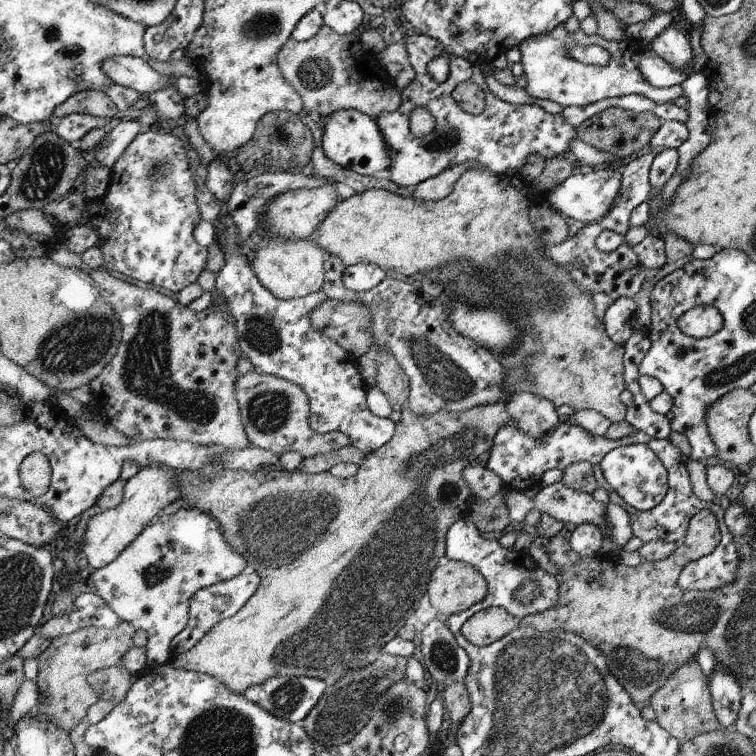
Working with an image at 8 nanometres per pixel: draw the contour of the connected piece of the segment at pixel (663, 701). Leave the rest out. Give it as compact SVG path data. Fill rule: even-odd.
M696 660L685 663L675 674L672 674L667 684L650 698L648 704L656 713L658 725L680 742L717 729L719 725L715 719L709 682Z

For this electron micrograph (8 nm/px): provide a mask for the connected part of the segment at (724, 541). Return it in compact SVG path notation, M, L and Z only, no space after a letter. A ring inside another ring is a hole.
M720 507L714 508L717 516L717 524L719 525L719 532L721 533L721 541L719 545L704 559L690 562L677 579L677 586L686 591L710 591L725 585L731 584L736 577L736 572L739 564L739 555L737 549L733 544L733 535L728 531L725 524L725 510Z

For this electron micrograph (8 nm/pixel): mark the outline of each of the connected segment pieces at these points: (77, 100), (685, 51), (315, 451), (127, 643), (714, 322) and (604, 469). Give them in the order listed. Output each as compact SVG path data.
M98 90L83 91L68 98L60 104L52 115L55 121L62 120L70 114L91 115L97 118L112 118L119 112L106 92Z
M673 27L665 29L659 37L650 43L640 45L644 49L651 49L660 57L664 57L668 63L681 69L689 67L694 59L688 34Z
M255 370L249 371L237 378L235 398L239 402L239 411L253 447L269 450L277 456L297 451L305 460L351 445L344 434L332 431L322 434L311 430L310 396L302 387L287 379L258 374Z
M122 621L114 629L102 629L94 626L80 628L73 634L64 634L51 640L50 646L37 658L38 678L37 683L39 694L44 696L44 700L38 703L35 712L43 715L46 719L51 719L56 727L62 727L64 731L72 732L75 727L87 716L87 711L99 700L87 682L87 676L99 669L106 669L122 666L123 657L135 646L133 638L135 629L132 624Z
M699 305L677 319L678 329L688 337L713 337L723 326L720 312L713 305Z
M643 443L620 446L608 452L601 461L600 471L617 495L638 512L655 508L670 488L664 463Z

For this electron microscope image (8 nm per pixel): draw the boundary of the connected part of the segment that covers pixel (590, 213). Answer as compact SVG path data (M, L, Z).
M600 168L600 170L588 172L588 174L571 175L559 186L540 194L535 194L535 185L533 183L529 184L532 193L528 194L528 198L534 198L536 195L539 199L547 201L553 209L565 218L574 218L574 220L580 220L580 222L588 225L589 223L600 221L605 218L605 215L608 215L610 208L616 201L621 183L621 170Z

